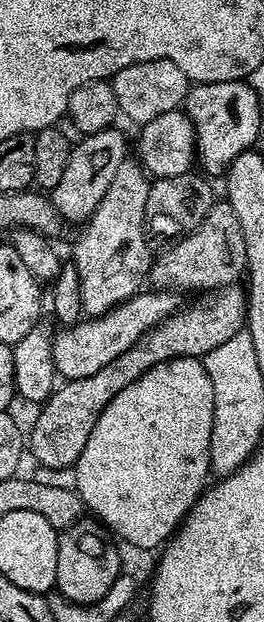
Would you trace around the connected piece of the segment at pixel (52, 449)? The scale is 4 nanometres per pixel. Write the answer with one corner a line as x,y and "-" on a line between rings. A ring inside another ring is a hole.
226,287
216,295
205,295
194,309
178,308
166,321
160,321
149,333
145,333
119,359
111,359
107,367
95,371
95,375
87,375
87,379
66,380
58,384
47,401
40,406
41,414
33,421
33,430
27,433
27,449
45,469
65,469
76,466
79,455
83,455
83,447
87,447
87,439
91,439
91,431
99,415
123,391
123,387
131,387
135,379
147,375
151,367
176,357
195,357
204,359
215,347
227,343
231,335
239,332
237,321
244,322
247,317
247,297
240,288

